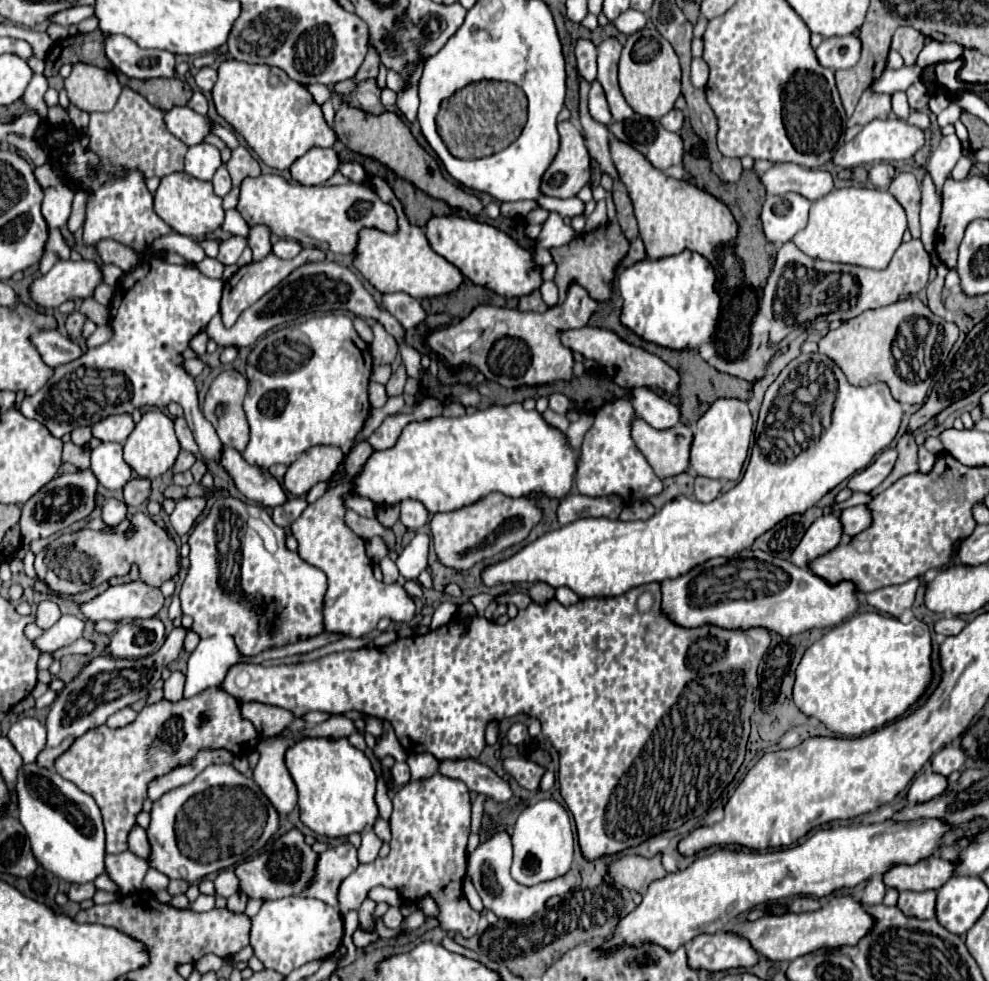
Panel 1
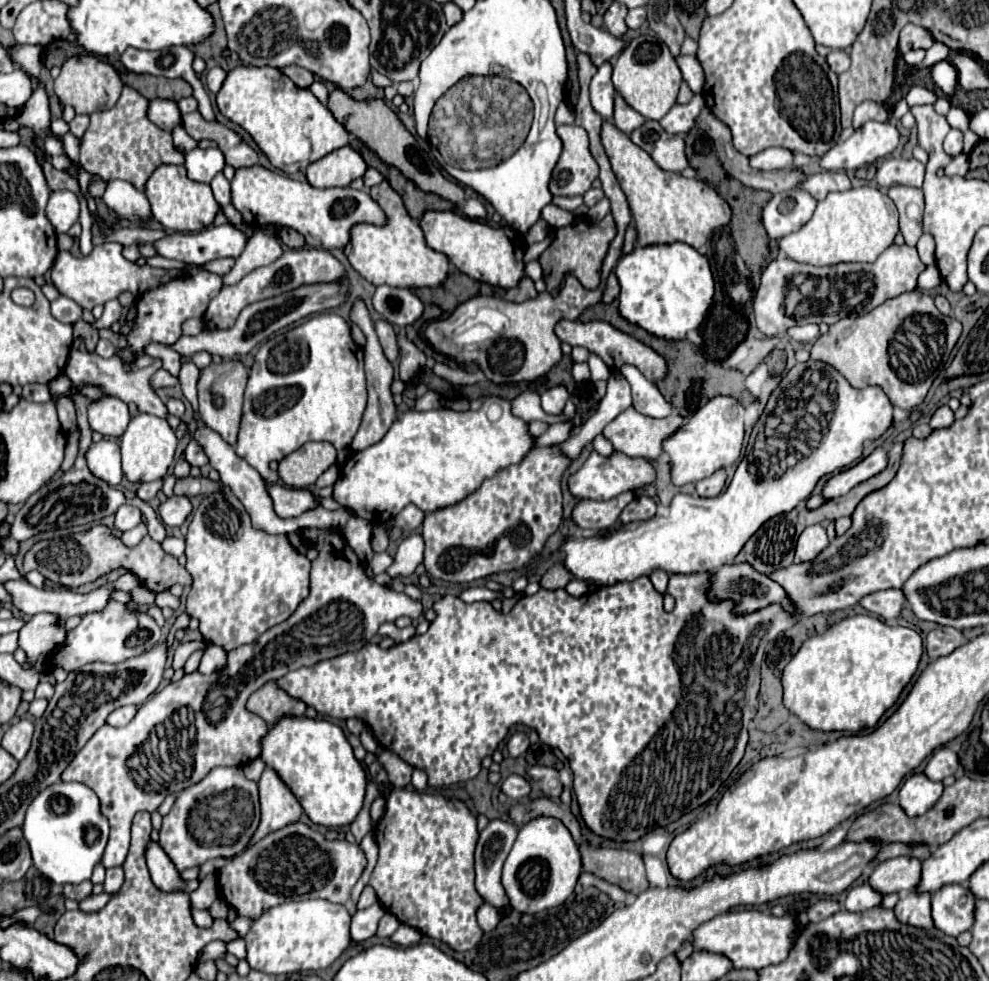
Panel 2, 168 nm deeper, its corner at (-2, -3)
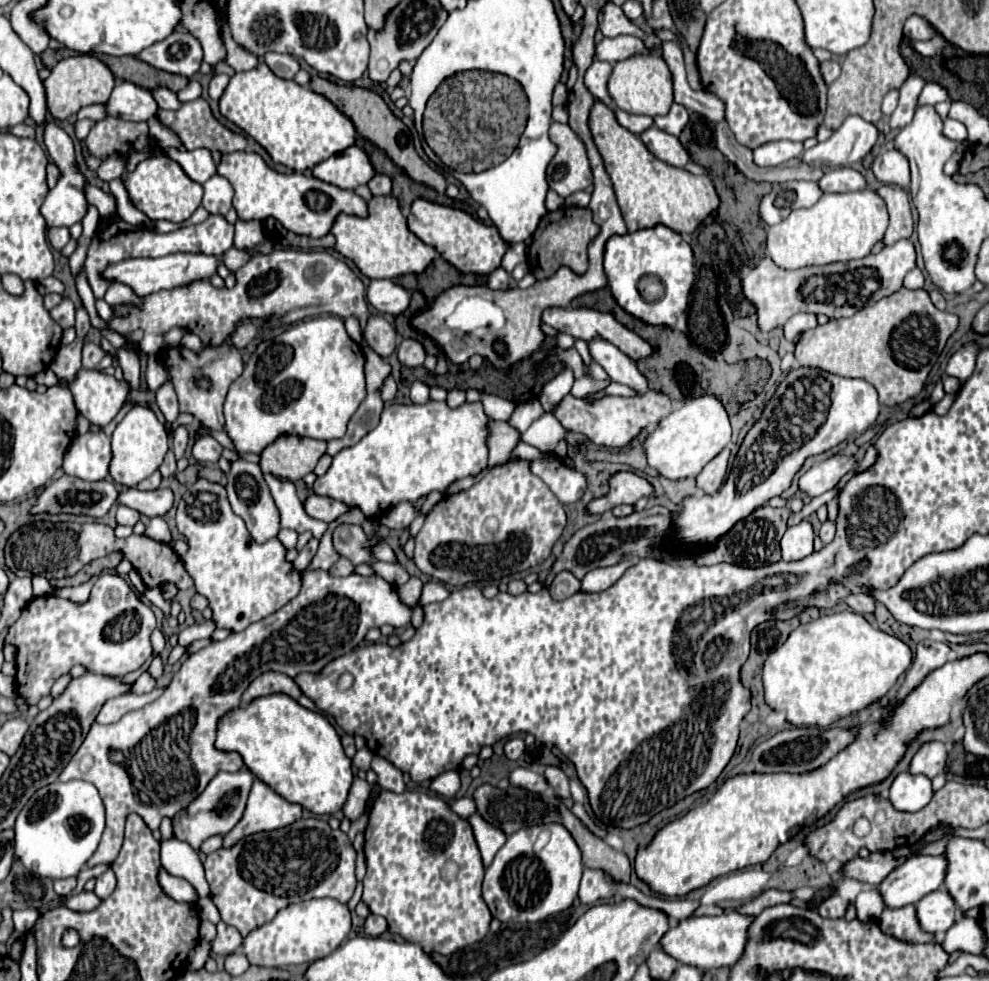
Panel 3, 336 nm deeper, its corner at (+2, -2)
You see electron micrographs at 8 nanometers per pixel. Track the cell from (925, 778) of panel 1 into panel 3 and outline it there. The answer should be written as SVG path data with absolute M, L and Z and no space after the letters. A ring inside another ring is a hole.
M900 772L890 786L890 802L900 812L918 812L932 800L930 778Z

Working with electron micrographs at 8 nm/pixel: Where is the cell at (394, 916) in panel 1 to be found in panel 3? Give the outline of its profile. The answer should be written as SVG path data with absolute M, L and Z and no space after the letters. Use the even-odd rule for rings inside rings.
M370 914L366 918L366 924L364 924L364 932L368 936L382 936L386 932L386 920L382 916L376 916L376 914Z

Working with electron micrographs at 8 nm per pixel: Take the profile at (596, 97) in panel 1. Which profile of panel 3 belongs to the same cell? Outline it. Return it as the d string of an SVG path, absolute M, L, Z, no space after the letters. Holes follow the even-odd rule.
M594 60L590 64L590 68L584 74L584 84L586 88L592 92L594 98L598 98L600 102L604 102L606 106L612 106L612 98L608 94L608 78L612 72L612 64L610 62L602 62L602 60Z

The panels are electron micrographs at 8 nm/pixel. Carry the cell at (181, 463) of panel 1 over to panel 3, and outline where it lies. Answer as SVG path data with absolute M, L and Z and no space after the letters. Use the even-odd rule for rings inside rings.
M204 436L194 444L192 454L200 464L218 464L222 456L222 444L210 436Z

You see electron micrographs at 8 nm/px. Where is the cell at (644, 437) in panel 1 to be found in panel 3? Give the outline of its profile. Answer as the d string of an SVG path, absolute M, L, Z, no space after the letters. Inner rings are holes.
M648 390L642 396L636 398L622 398L622 396L602 396L598 400L588 398L574 398L572 394L566 394L560 404L554 408L554 416L564 426L566 432L584 434L590 442L596 446L608 446L608 448L624 448L630 444L630 440L642 430L642 428L654 428L664 416L672 412L672 400L656 390Z

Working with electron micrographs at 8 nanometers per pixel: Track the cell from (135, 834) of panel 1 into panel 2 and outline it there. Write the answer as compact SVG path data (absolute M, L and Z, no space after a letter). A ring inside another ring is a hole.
M150 841L150 845L146 845L146 865L148 865L154 885L162 891L192 893L198 889L198 881L192 881L192 883L180 881L178 871L174 869L172 861L168 859L168 855L162 851L162 847L156 841Z

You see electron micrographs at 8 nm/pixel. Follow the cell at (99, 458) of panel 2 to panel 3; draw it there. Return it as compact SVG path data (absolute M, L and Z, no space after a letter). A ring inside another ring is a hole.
M90 430L76 436L66 450L62 470L68 476L80 480L104 480L108 478L108 464L112 458L110 438L102 430Z

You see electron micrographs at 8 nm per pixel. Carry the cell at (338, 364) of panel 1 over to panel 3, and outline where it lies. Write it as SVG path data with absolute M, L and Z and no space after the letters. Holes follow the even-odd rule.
M320 316L298 322L280 336L258 344L242 376L228 390L224 430L238 452L254 454L260 454L280 434L328 442L346 434L346 424L364 396L362 348L348 336L342 318ZM258 370L262 374L266 370L268 378L256 378Z

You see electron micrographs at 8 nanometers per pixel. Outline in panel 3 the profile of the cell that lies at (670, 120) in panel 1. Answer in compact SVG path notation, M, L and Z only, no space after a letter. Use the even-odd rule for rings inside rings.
M672 104L672 108L668 110L668 114L654 118L654 124L660 130L678 136L682 132L682 128L688 124L688 112L686 112L686 108L682 104Z

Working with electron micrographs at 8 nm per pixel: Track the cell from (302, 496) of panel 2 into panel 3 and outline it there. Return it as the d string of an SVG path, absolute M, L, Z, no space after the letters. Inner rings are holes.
M312 494L306 502L304 502L304 510L308 516L316 518L316 520L324 520L324 522L332 522L334 518L338 518L340 514L348 512L350 506L342 504L340 500L334 498L326 498L326 496L316 496Z

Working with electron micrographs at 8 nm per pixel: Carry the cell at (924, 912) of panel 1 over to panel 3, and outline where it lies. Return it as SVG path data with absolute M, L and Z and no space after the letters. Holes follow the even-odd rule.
M902 906L896 910L886 908L878 918L878 926L888 936L894 936L896 940L906 940L908 944L922 944L936 940L934 934L928 934L920 928L914 906Z

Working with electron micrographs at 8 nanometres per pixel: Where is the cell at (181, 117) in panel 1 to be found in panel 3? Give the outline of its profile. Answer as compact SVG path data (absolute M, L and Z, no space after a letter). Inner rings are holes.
M126 80L114 86L114 92L110 94L110 100L104 106L110 116L134 122L146 122L156 116L158 110L158 104L152 98L150 90Z

